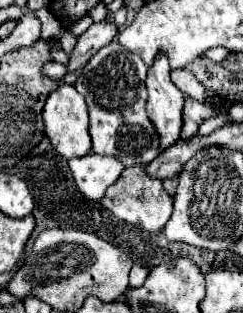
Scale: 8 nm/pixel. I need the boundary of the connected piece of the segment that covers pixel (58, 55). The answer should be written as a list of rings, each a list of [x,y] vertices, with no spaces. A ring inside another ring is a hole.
[[[45,39],[47,43],[49,43],[49,55],[51,55],[51,61],[57,61],[57,63],[67,63],[67,55],[65,55],[65,51],[63,51],[63,47],[61,47],[61,43],[59,41],[55,41],[55,39]]]

